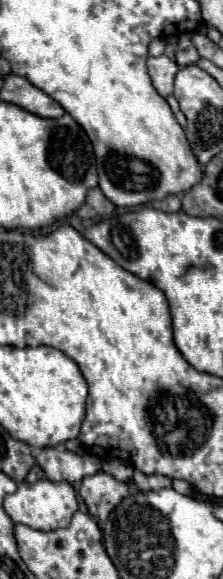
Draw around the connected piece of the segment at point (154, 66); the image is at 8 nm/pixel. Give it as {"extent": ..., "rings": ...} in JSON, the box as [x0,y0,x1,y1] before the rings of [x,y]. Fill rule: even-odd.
{"extent":[148,56,178,96],"rings":[[[158,56],[158,58],[148,58],[148,74],[152,78],[154,88],[158,90],[160,96],[170,96],[172,86],[174,86],[174,76],[178,72],[178,66],[174,60],[168,56]]]}

